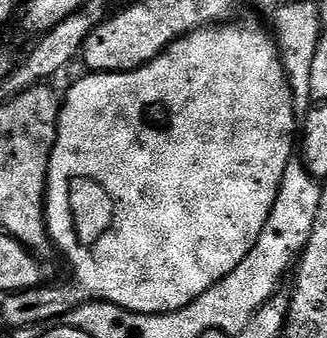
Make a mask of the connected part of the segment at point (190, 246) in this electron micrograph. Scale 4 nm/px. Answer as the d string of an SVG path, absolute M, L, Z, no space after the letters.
M229 21L224 25L190 31L182 39L175 40L161 55L156 55L147 65L134 71L120 71L114 75L86 74L86 79L71 84L69 92L63 95L57 139L51 149L45 182L45 224L52 246L58 247L65 254L66 261L73 266L73 279L77 282L77 291L82 295L82 300L114 303L124 311L148 315L178 311L191 305L191 301L231 274L239 261L251 253L259 233L263 233L263 225L267 225L267 217L275 205L283 173L295 153L295 104L289 82L285 80L281 53L274 36L266 28L265 32L253 23L237 22Z

